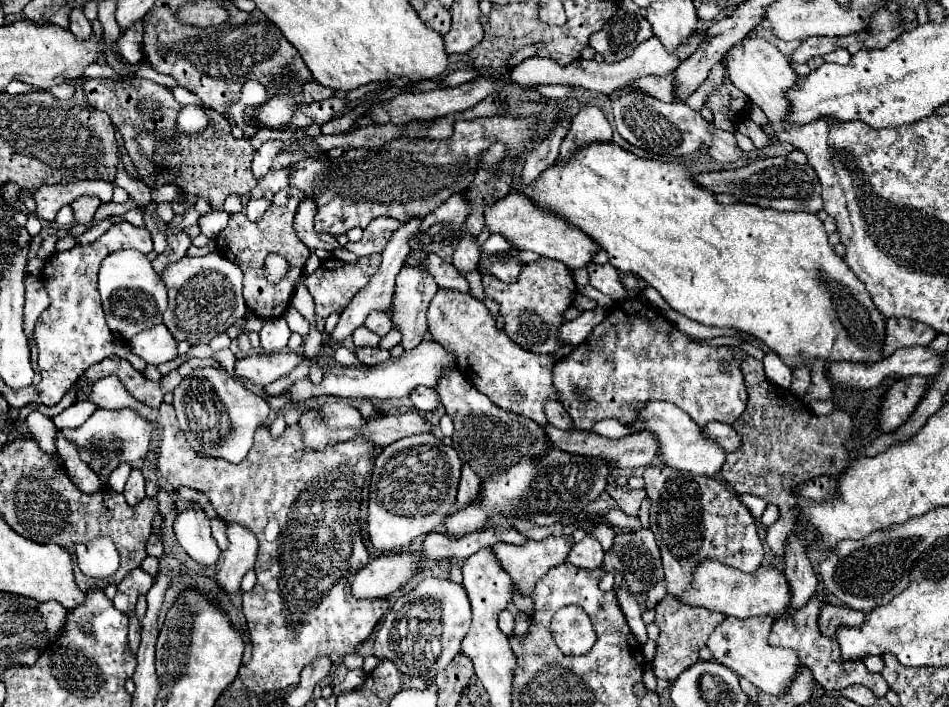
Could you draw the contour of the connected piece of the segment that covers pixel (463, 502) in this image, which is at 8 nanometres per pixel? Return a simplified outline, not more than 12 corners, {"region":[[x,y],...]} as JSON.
{"region":[[463,463],[457,507],[467,507],[479,495],[479,477]]}

